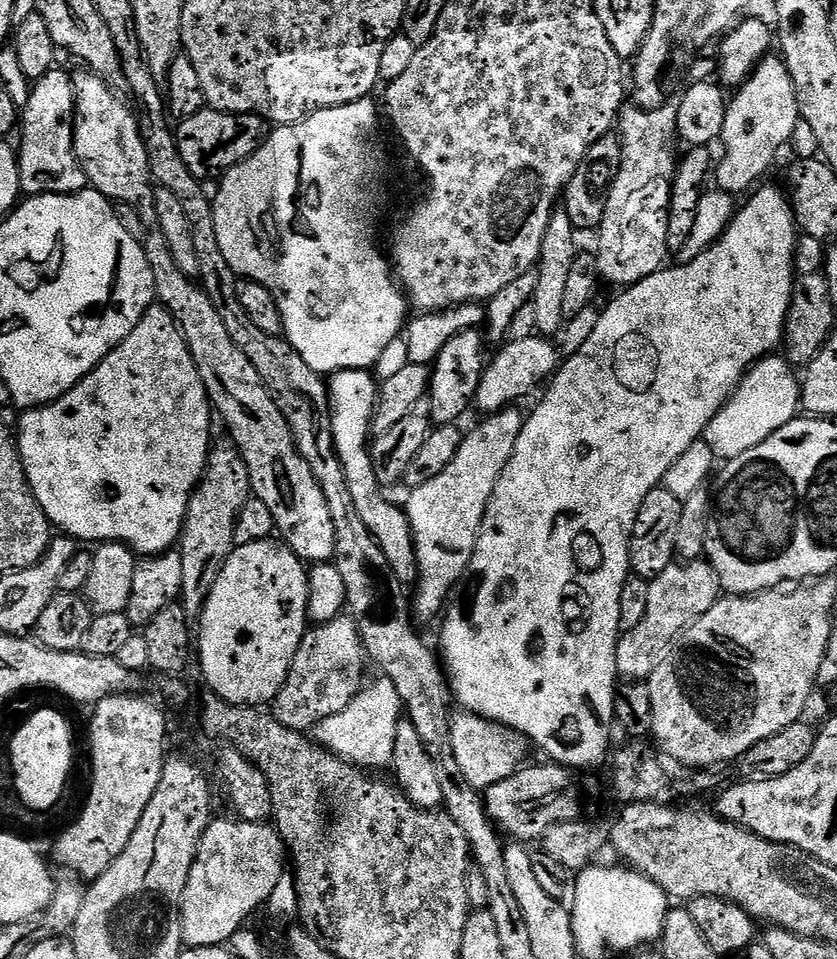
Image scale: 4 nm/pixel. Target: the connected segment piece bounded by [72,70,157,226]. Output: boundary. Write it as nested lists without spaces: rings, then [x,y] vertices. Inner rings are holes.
[[[80,70],[72,76],[76,95],[76,122],[72,125],[76,160],[80,163],[87,183],[101,192],[106,199],[120,204],[135,204],[145,225],[152,226],[156,219],[156,194],[142,142],[140,121],[133,109],[116,96],[111,96],[109,85],[93,72]]]

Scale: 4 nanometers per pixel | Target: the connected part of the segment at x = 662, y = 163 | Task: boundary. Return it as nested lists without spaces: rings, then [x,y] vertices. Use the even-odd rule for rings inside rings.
[[[672,95],[655,109],[637,107],[631,100],[626,100],[620,107],[617,120],[616,134],[622,150],[622,162],[619,172],[612,183],[610,196],[607,198],[605,217],[598,229],[598,250],[596,249],[596,265],[599,268],[601,279],[608,285],[614,284],[617,288],[632,287],[634,284],[661,271],[669,259],[669,207],[671,193],[678,165],[676,144],[678,111],[681,106],[681,95]]]

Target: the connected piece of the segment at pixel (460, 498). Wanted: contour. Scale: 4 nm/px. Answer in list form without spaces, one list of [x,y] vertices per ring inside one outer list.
[[[509,406],[503,412],[481,419],[484,421],[465,435],[450,466],[446,466],[442,474],[430,478],[426,486],[418,486],[407,493],[408,524],[412,528],[412,544],[416,547],[414,616],[417,621],[432,620],[435,616],[437,619],[458,582],[467,577],[486,506],[494,494],[494,486],[498,486],[498,478],[502,478],[502,470],[506,470],[506,462],[510,462],[514,454],[518,434],[524,425],[525,417],[519,416],[516,410]]]

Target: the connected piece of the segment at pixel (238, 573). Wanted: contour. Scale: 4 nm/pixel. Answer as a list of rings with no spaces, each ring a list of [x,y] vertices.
[[[275,539],[263,540],[262,542],[250,542],[250,546],[241,548],[233,547],[230,558],[226,566],[222,566],[222,574],[218,574],[218,582],[210,590],[210,594],[204,603],[204,611],[198,617],[200,632],[198,628],[198,664],[204,671],[204,680],[208,683],[207,687],[213,692],[217,692],[226,702],[231,704],[250,704],[253,706],[264,706],[275,701],[276,695],[282,690],[282,686],[288,680],[288,671],[294,662],[294,654],[298,654],[298,646],[304,640],[304,634],[309,627],[308,619],[308,574],[305,561],[299,560],[294,553],[288,549],[288,545],[277,542]]]

